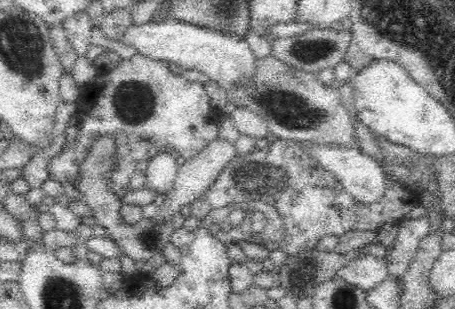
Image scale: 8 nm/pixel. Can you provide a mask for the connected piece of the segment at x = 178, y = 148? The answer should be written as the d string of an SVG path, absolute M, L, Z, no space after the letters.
M137 53L132 58L120 60L110 70L102 70L93 81L81 88L76 101L78 132L70 144L50 158L48 177L60 185L71 184L76 188L81 182L81 169L89 158L91 147L102 140L115 140L116 166L104 174L104 181L116 197L122 198L131 191L130 178L138 168L136 164L142 160L148 160L144 170L146 188L158 194L170 190L177 174L176 156L170 156L170 152L160 152L150 158L146 152L158 152L156 146L162 144L168 150L182 154L184 162L188 162L218 136L220 124L216 124L216 118L210 116L213 108L210 107L205 84L191 82L174 74L169 65L170 62Z

